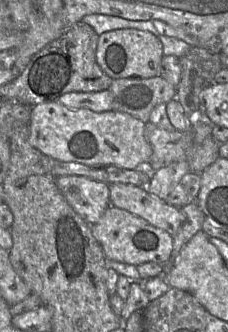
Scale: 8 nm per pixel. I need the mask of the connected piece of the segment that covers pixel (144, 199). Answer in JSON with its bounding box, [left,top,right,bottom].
[109,184,183,236]

